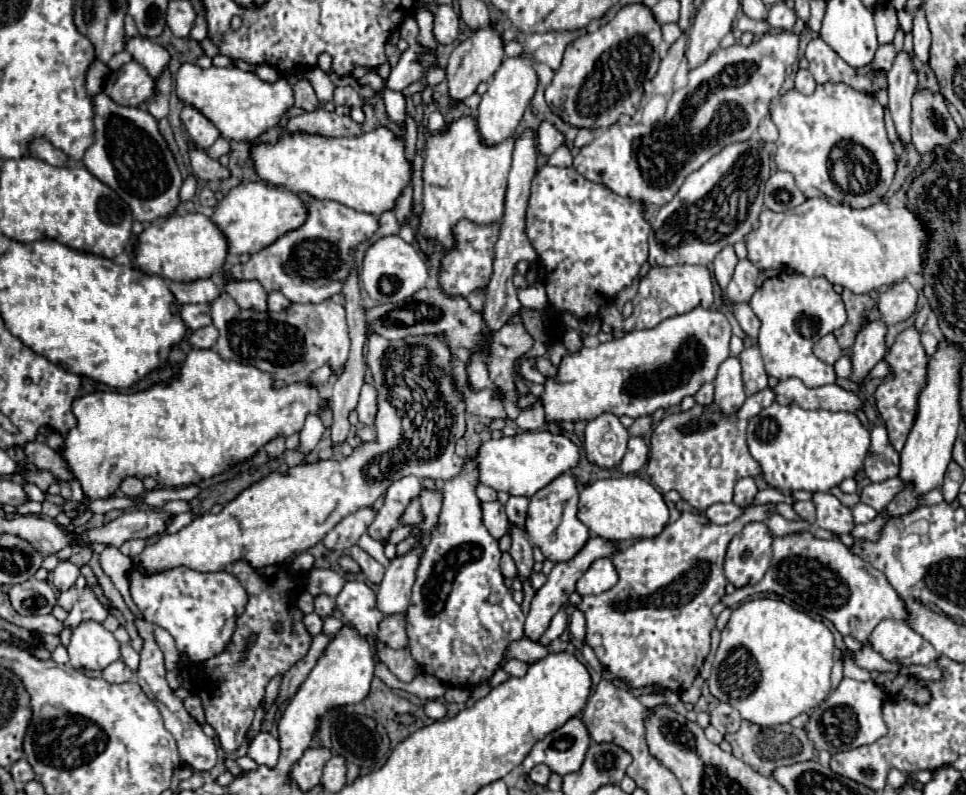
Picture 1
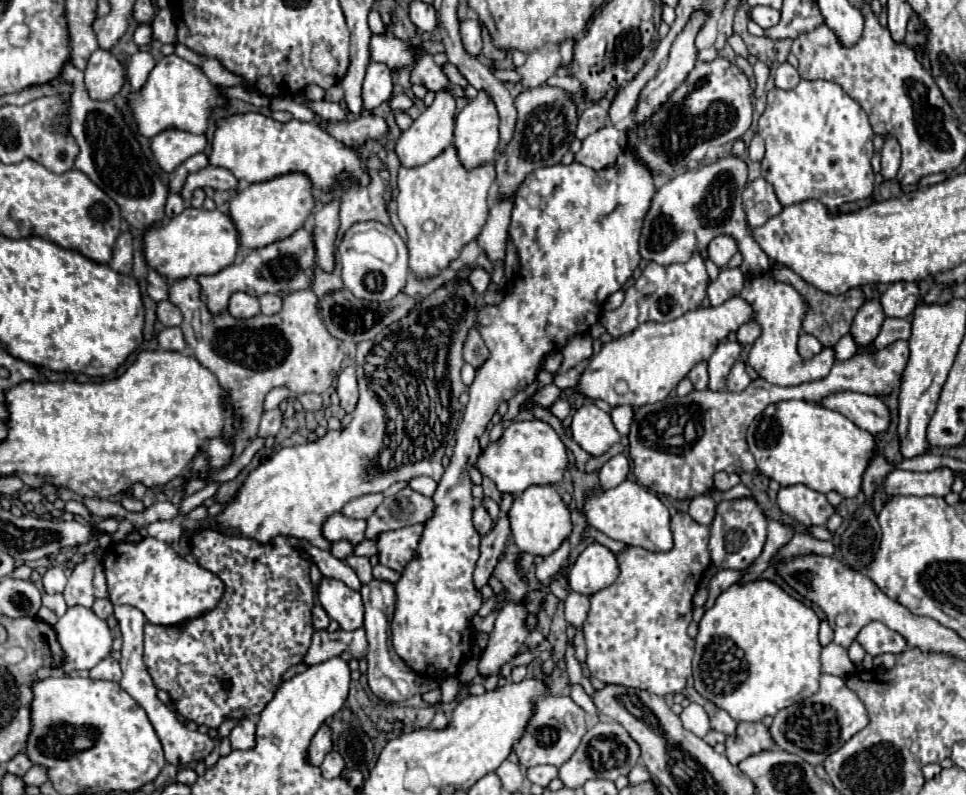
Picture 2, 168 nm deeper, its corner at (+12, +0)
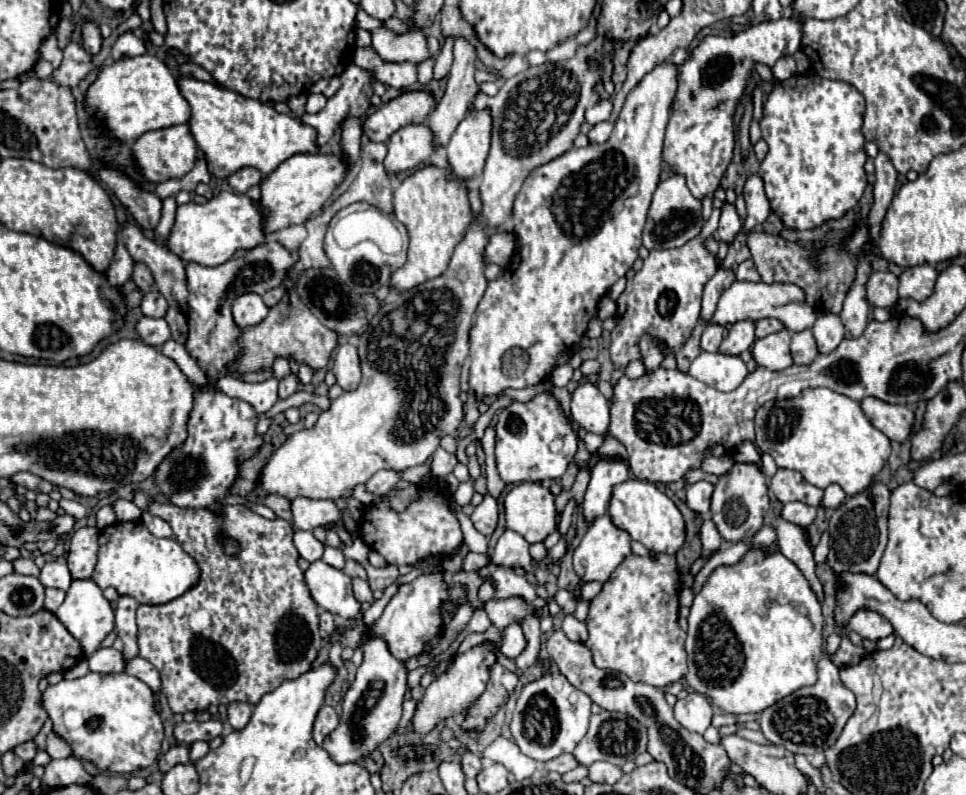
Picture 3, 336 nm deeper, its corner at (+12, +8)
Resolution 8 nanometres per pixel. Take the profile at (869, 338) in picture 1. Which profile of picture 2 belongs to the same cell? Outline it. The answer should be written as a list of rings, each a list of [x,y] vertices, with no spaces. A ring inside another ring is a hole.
[[[867,300],[859,308],[859,312],[853,320],[853,328],[851,328],[857,344],[869,346],[873,342],[873,338],[879,334],[883,320],[885,320],[885,312],[883,312],[881,302],[879,300]]]

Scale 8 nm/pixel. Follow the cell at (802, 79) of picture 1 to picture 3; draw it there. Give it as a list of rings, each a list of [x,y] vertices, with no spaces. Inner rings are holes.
[[[783,56],[781,60],[777,60],[775,66],[771,68],[771,72],[773,72],[775,80],[781,80],[781,82],[787,80],[787,78],[791,78],[797,72],[797,66],[795,66],[793,56]]]

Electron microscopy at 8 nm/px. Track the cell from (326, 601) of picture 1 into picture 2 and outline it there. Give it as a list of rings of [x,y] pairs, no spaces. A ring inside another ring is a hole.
[[[315,604],[315,608],[313,608],[313,626],[315,626],[315,630],[327,630],[327,626],[329,626],[329,616],[327,616],[327,612],[321,608],[321,604]]]

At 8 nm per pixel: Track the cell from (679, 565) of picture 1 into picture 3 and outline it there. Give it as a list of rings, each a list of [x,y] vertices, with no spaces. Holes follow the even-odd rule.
[[[655,554],[649,556],[627,556],[623,564],[609,576],[603,584],[603,590],[591,600],[587,614],[589,638],[585,646],[593,654],[593,662],[597,668],[609,668],[627,674],[633,682],[645,682],[657,688],[683,680],[687,672],[687,656],[685,656],[685,632],[679,628],[679,592],[681,578],[677,570],[675,554]]]

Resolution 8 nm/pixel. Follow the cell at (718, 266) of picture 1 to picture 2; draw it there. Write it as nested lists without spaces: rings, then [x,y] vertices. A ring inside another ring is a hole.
[[[721,234],[721,236],[715,236],[715,238],[709,242],[707,254],[709,254],[709,258],[711,258],[719,268],[723,268],[737,250],[739,250],[739,248],[737,248],[735,238],[729,236],[729,234]]]

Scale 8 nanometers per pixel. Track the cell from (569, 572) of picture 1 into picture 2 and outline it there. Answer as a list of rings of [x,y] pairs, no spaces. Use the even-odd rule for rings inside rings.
[[[529,592],[529,604],[509,602],[497,614],[493,632],[489,634],[489,642],[477,664],[479,676],[489,678],[499,674],[503,664],[509,662],[525,646],[529,636],[529,630],[525,628],[525,612],[539,612],[543,598],[545,592]]]

